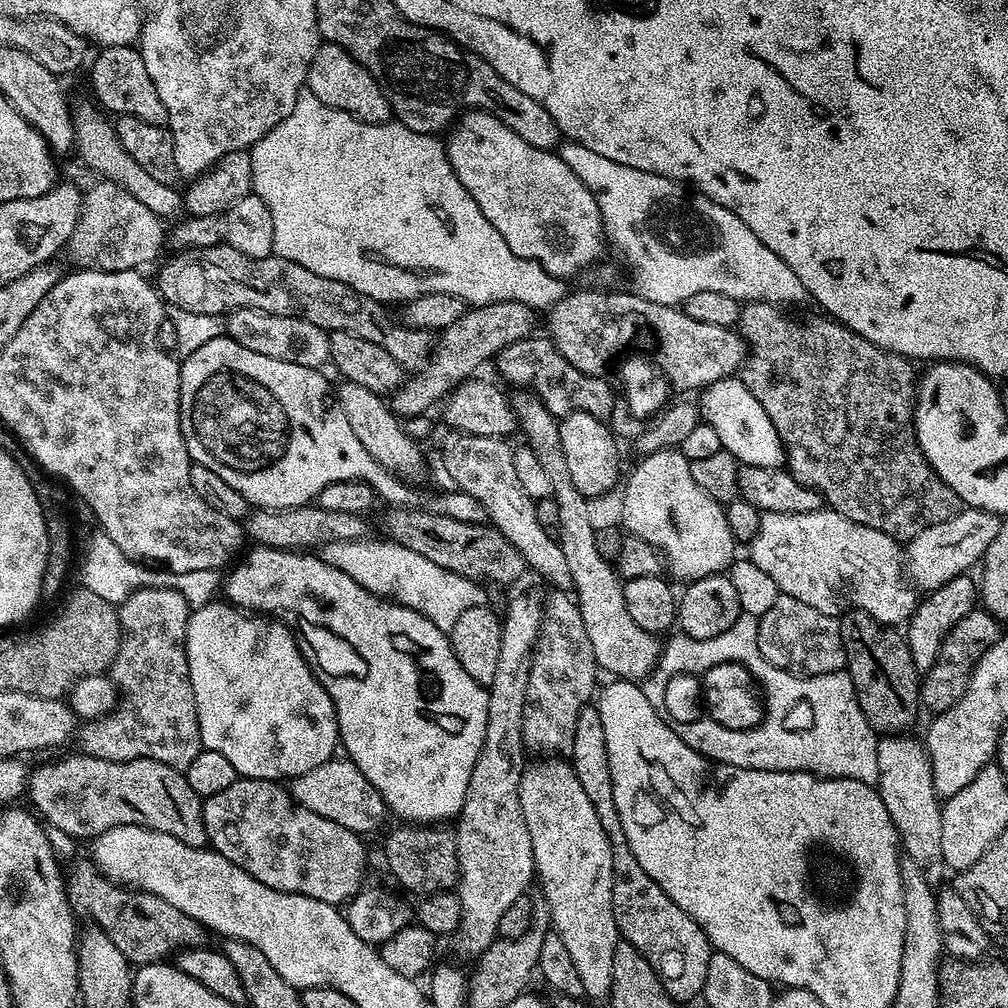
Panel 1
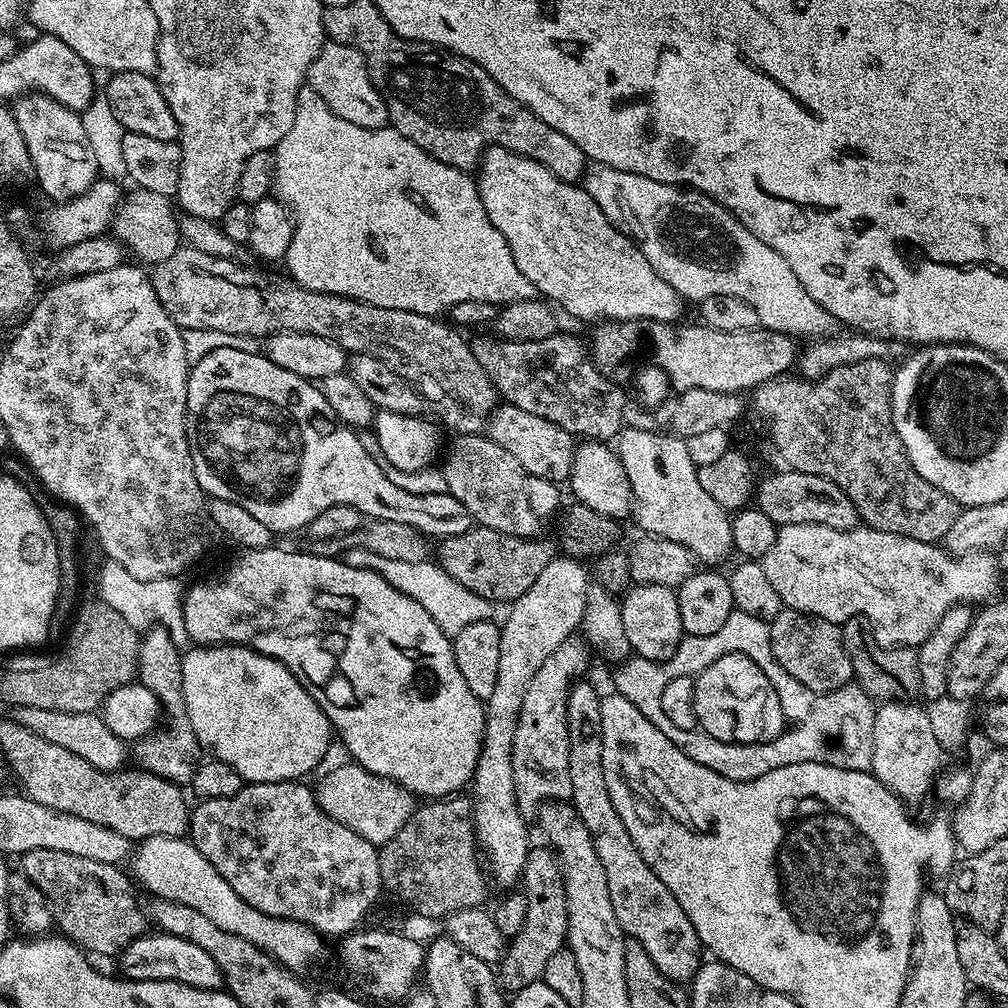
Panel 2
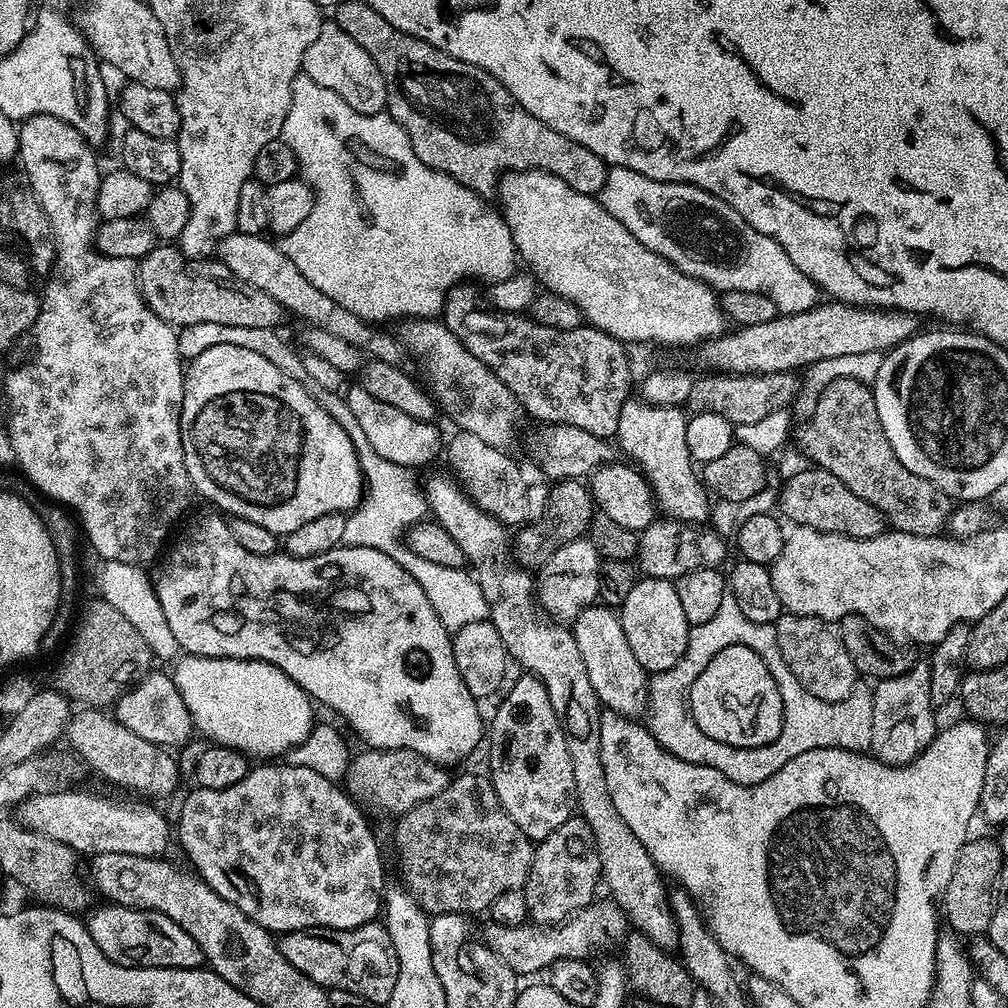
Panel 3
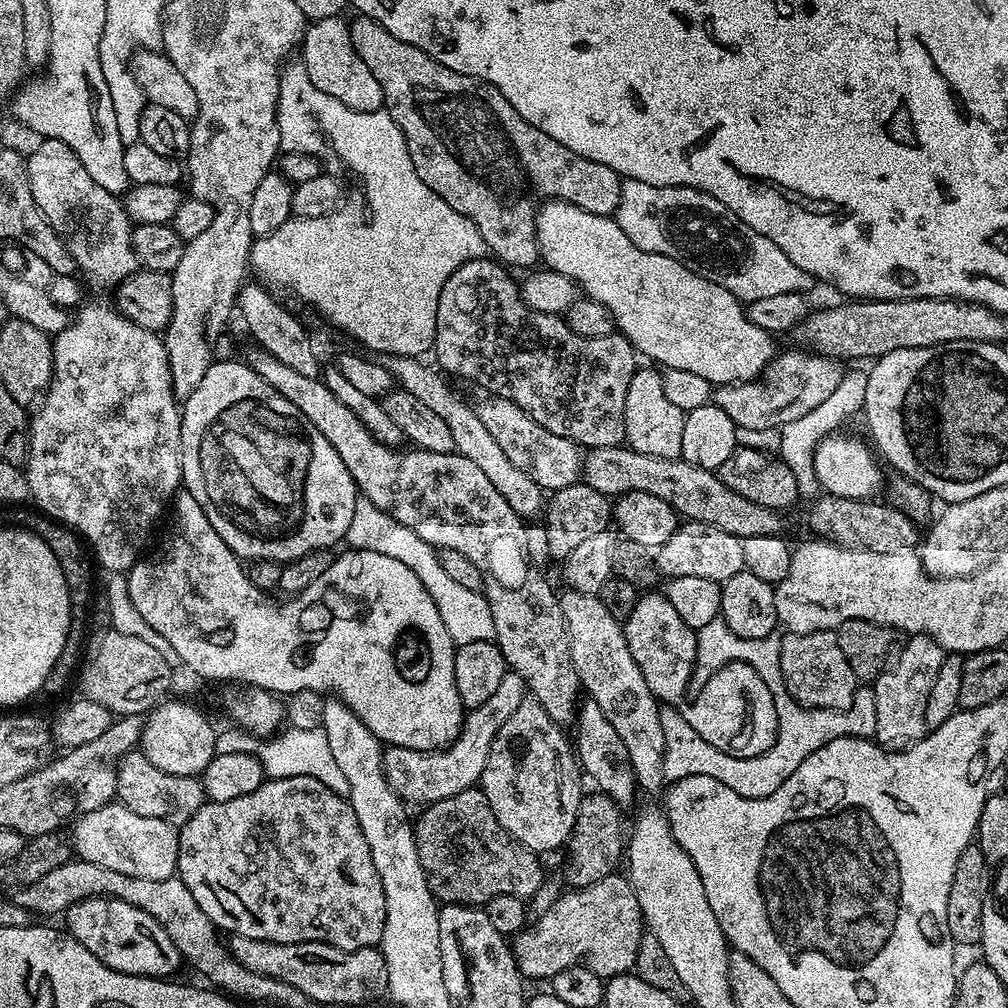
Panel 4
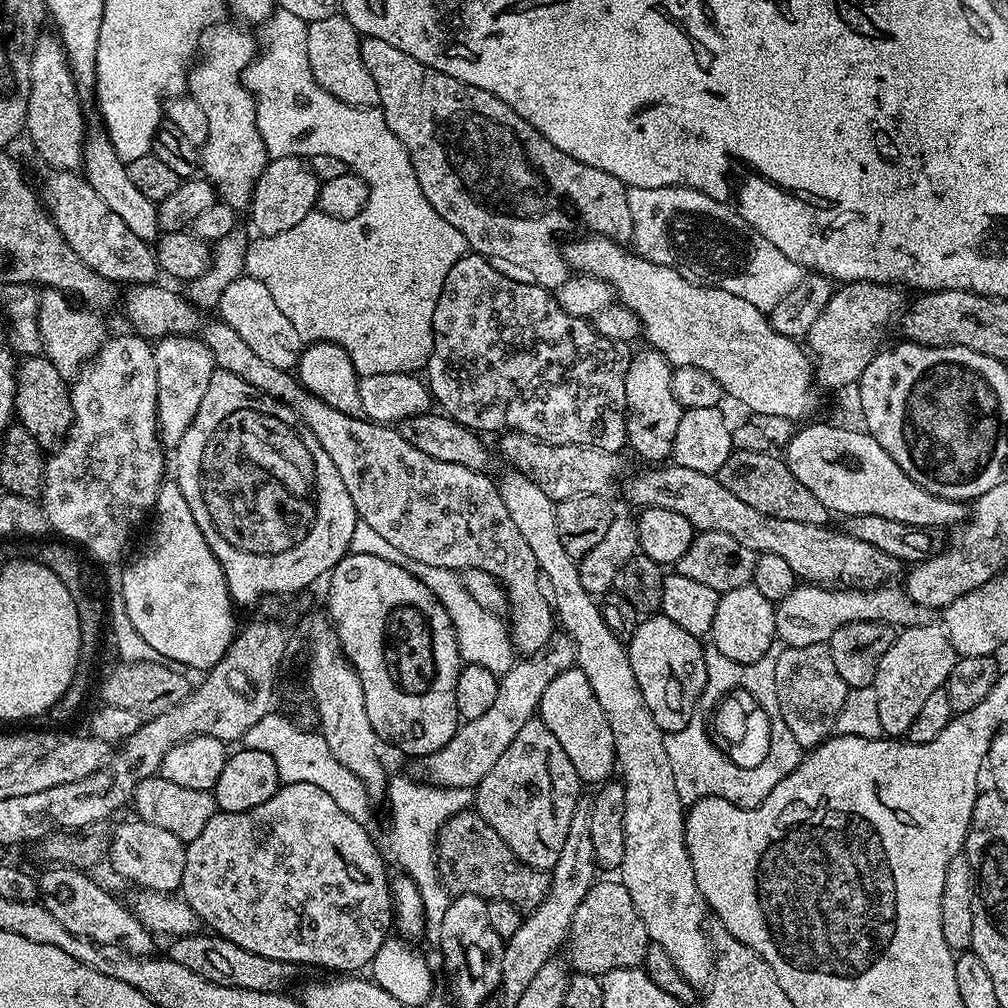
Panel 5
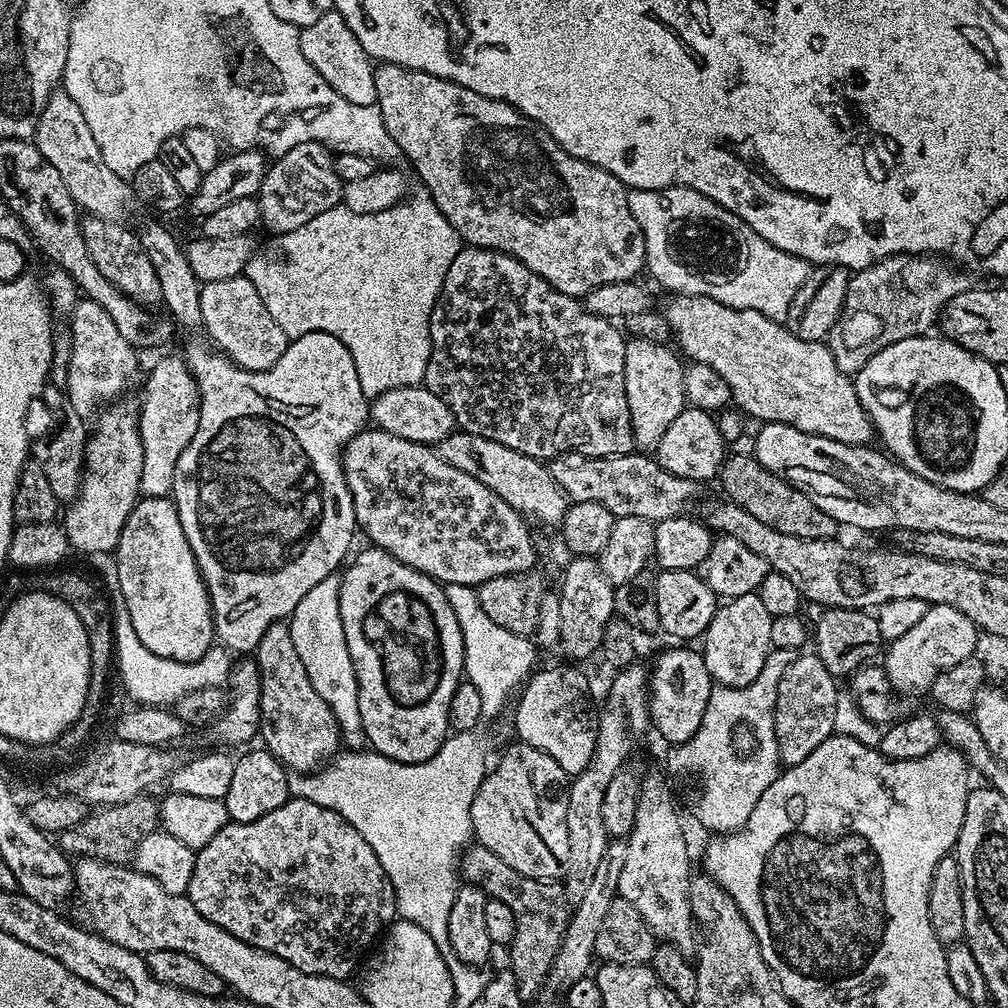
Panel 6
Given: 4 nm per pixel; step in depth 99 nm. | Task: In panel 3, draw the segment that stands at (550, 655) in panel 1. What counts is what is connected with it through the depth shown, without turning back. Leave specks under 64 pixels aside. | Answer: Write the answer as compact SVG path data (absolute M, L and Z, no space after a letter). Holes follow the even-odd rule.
M531 674L521 675L521 680L512 688L512 696L508 696L496 708L496 717L490 720L490 731L486 736L486 748L488 744L488 769L486 775L492 781L494 786L494 794L498 798L498 802L502 806L502 810L506 810L506 814L514 822L514 826L518 826L518 830L522 830L522 834L526 834L528 839L533 842L545 840L550 834L554 834L554 830L558 830L558 826L562 826L562 822L566 822L574 815L574 805L576 802L576 791L574 790L574 770L570 763L570 750L566 750L566 738L562 726L558 722L558 718L554 714L554 706L550 706L550 698L546 694L546 688L542 686L542 682L537 680Z

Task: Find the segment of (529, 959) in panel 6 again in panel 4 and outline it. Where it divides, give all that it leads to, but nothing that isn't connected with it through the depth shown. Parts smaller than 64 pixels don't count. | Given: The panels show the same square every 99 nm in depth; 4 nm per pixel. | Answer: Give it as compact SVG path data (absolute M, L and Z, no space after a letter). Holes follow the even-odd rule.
M478 786L462 790L460 794L443 798L442 801L434 801L421 812L424 813L414 820L416 849L422 862L422 870L426 874L426 882L441 905L483 906L498 894L532 898L543 886L546 873L540 865L541 857L529 848L523 848L509 832L502 830L498 818L494 818L494 810L490 810L490 802L486 802L486 794Z

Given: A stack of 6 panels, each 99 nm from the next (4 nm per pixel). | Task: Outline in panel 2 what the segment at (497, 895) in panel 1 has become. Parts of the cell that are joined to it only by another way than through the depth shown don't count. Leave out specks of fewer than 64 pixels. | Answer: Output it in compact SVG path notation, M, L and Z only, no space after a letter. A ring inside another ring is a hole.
M563 554L557 555L555 558L549 559L546 570L539 574L535 579L534 584L530 586L528 590L516 600L511 601L510 607L512 608L508 612L508 617L502 620L500 624L500 649L498 650L498 679L496 685L494 685L494 694L490 694L490 698L486 701L486 707L484 709L484 737L482 738L482 746L480 747L480 753L478 754L478 762L476 763L476 772L472 775L470 781L470 792L474 797L472 800L472 821L476 827L476 842L482 849L483 859L486 861L487 871L490 873L491 879L496 880L504 887L504 890L511 889L512 884L521 879L524 874L524 867L528 861L528 854L530 851L530 843L528 844L528 824L529 821L520 812L518 806L518 798L516 797L516 783L514 782L514 736L515 731L518 730L518 718L520 717L520 711L522 710L522 698L526 698L526 690L530 690L530 686L534 682L534 674L538 674L538 670L546 662L546 658L550 658L550 654L554 654L554 650L558 650L558 646L562 646L564 640L569 639L573 635L572 632L581 627L584 623L584 611L586 610L586 602L588 601L588 593L590 591L590 585L588 585L588 576L590 580L590 572L583 568L585 566L579 559L573 559L570 556Z

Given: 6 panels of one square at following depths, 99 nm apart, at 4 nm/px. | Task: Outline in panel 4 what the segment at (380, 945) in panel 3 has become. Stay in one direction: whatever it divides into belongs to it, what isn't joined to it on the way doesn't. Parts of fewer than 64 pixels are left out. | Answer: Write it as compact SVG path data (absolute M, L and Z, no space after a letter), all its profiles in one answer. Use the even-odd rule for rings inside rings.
M233 935L231 940L232 957L242 966L246 966L246 970L286 982L309 996L309 999L316 1000L321 1006L364 1004L367 1000L383 997L388 991L388 971L379 947L347 952L325 940L266 942L237 935Z

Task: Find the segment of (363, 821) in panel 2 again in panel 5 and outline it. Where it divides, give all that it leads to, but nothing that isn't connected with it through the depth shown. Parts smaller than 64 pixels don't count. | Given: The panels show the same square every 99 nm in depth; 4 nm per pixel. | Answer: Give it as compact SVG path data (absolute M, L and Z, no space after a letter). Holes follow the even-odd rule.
M566 634L554 636L542 651L517 661L510 671L499 677L497 697L494 698L493 705L481 717L463 721L442 750L434 755L421 757L415 763L421 773L418 774L437 787L471 789L476 787L490 772L494 763L498 762L503 751L522 730L522 726L535 717L546 686L558 673L565 672L574 665L575 648Z

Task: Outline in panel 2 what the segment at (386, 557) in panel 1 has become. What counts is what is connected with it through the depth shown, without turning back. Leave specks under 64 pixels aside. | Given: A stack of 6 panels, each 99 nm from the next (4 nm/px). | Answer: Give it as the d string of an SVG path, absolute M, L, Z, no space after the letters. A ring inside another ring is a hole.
M372 556L370 564L375 571L386 578L386 582L390 582L390 586L394 586L394 590L402 590L402 594L414 598L418 606L423 606L426 614L430 614L430 618L438 622L442 634L450 638L462 634L462 630L470 626L470 622L493 619L493 601L479 597L473 590L468 590L461 583L456 582L439 563L394 562L381 556Z

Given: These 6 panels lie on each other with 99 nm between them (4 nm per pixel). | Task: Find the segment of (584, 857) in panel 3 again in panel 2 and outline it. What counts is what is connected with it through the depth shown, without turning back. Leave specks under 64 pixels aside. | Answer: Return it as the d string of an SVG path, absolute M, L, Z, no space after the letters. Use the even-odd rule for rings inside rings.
M533 847L529 851L528 861L524 867L522 891L526 898L526 926L522 926L522 930L518 930L518 934L511 937L510 943L504 949L504 958L498 965L501 989L508 994L521 992L526 986L537 983L543 977L546 962L550 962L550 957L559 948L565 947L568 938L568 907L566 906L566 890L564 889L560 861L557 860L556 853L552 851L551 847L543 847Z

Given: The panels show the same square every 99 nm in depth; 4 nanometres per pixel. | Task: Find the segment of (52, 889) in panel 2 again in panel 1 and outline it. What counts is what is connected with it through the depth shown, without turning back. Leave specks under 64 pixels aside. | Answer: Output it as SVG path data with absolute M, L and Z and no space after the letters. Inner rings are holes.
M91 859L80 860L72 869L67 869L66 887L73 913L80 918L89 916L88 920L99 925L133 966L159 964L186 948L199 948L205 943L203 924L182 914L178 906L170 906L170 902L158 898L158 894L133 890L109 880Z

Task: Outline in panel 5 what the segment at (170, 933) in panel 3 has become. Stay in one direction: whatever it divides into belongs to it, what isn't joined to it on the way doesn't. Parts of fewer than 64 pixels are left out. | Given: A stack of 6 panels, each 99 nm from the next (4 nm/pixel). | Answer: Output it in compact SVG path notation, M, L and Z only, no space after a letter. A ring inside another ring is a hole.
M48 866L38 876L38 900L44 905L70 934L81 936L84 940L92 940L102 946L120 948L135 956L151 956L153 933L137 918L126 904L119 904L106 889L91 880L87 871L78 868L61 868Z

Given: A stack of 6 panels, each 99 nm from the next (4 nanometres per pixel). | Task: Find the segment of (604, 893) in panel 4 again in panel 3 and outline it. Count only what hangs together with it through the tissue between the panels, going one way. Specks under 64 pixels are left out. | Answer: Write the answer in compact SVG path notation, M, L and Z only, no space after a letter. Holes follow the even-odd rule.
M593 899L591 904L580 908L575 916L568 917L563 924L537 926L531 922L525 922L510 928L491 922L485 923L483 947L487 948L493 956L497 956L520 978L532 976L535 972L543 973L559 960L566 958L588 960L595 952L604 952L607 948L619 949L624 937L630 931L628 918L613 900L600 899Z

